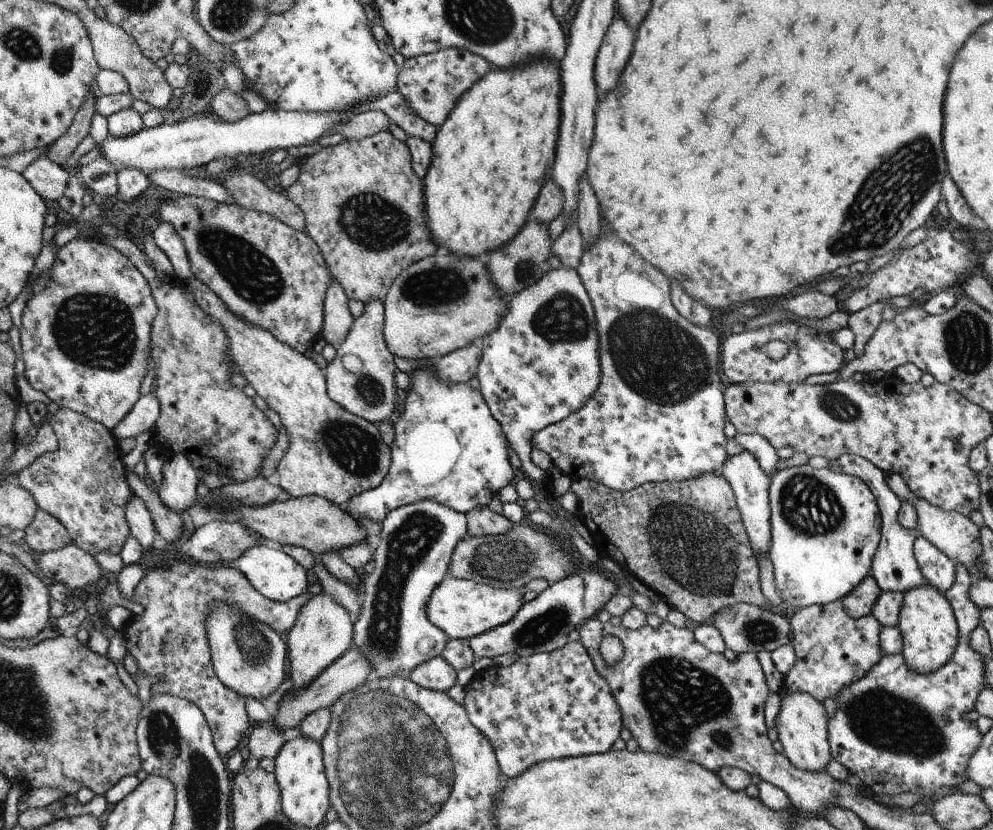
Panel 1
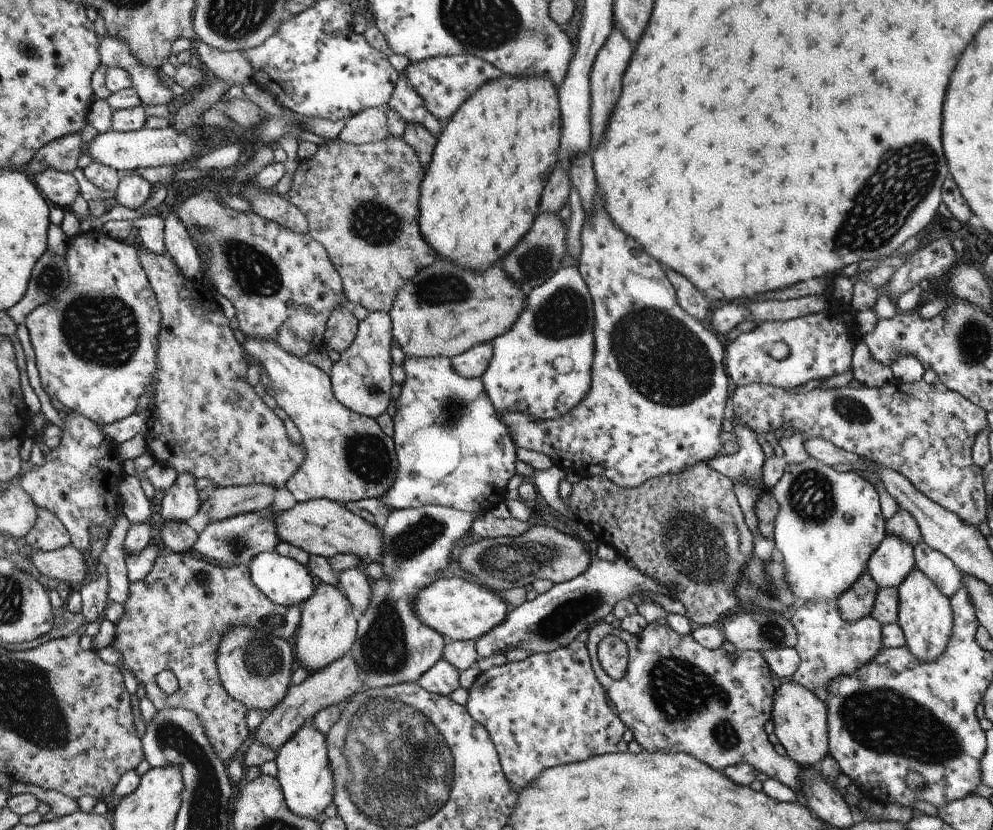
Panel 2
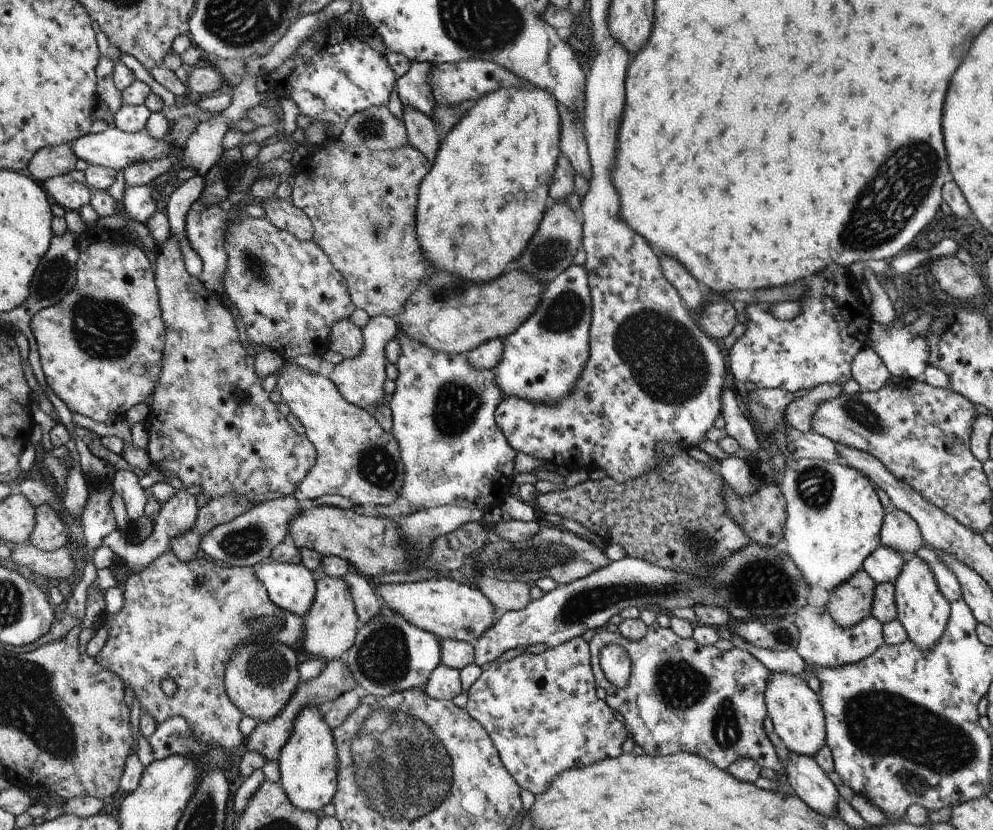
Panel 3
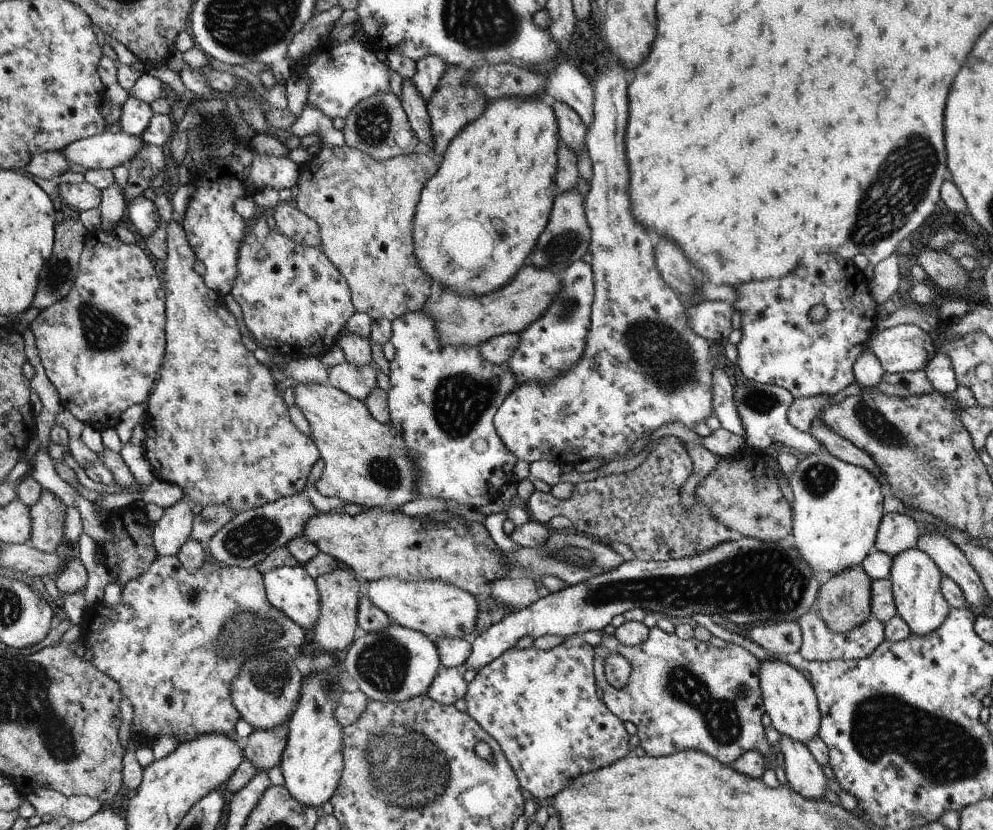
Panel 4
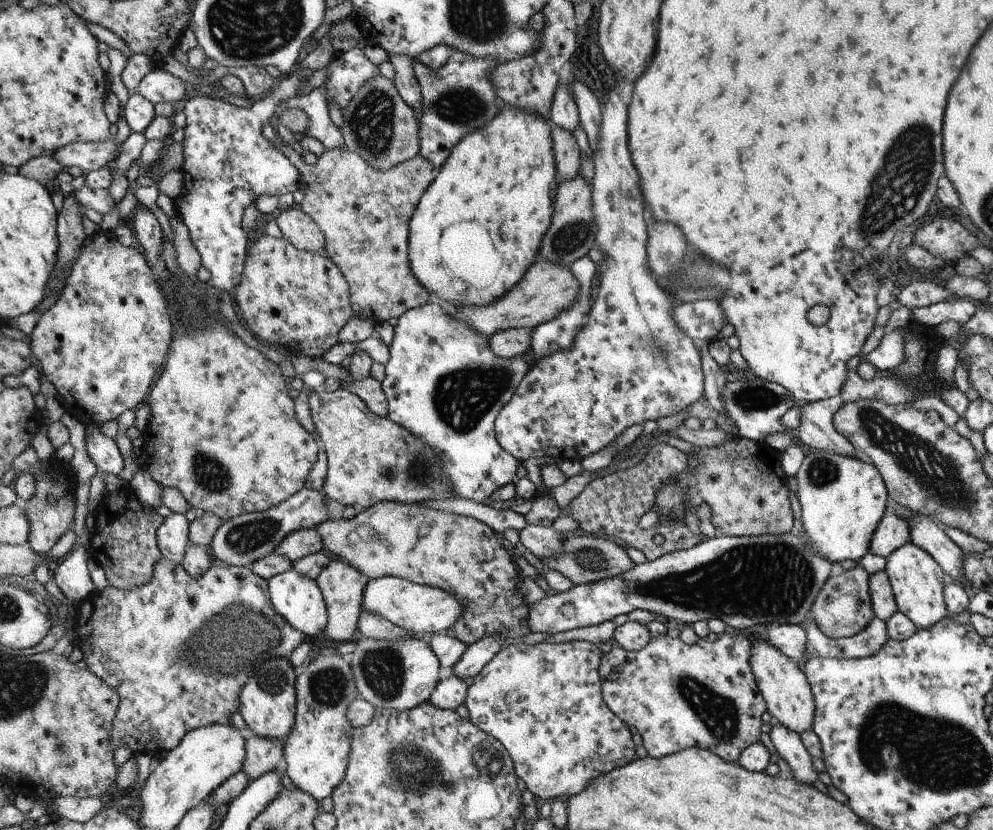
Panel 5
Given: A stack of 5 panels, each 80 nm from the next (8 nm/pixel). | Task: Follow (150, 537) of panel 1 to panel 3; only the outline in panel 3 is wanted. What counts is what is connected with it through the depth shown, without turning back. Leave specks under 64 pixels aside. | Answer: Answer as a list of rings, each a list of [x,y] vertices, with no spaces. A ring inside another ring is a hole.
[[[115,470],[113,490],[120,502],[120,509],[128,514],[132,522],[144,516],[147,504],[145,489],[140,485],[140,479],[132,470]]]

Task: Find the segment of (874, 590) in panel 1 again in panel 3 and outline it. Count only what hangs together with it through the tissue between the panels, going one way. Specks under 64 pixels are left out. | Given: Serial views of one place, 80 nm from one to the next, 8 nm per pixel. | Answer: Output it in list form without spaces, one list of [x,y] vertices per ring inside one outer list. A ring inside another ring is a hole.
[[[863,569],[858,570],[846,584],[829,592],[826,610],[830,610],[838,626],[855,626],[871,616],[874,588],[874,580]]]

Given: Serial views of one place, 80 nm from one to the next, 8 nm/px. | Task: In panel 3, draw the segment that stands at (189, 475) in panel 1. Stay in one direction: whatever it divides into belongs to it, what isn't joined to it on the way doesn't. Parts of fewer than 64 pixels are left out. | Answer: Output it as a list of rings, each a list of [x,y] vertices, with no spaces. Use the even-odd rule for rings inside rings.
[[[182,486],[182,489],[176,490],[176,493],[168,502],[160,506],[158,518],[153,524],[154,529],[152,530],[152,534],[139,545],[130,543],[126,539],[126,534],[120,532],[118,528],[104,536],[103,544],[110,547],[116,557],[119,558],[124,565],[128,566],[133,574],[140,576],[142,570],[148,569],[154,561],[157,561],[162,554],[166,553],[166,550],[171,550],[170,546],[172,545],[172,541],[175,537],[178,537],[178,534],[186,533],[194,526],[200,510],[196,502],[197,496],[188,493],[187,489],[188,486]]]

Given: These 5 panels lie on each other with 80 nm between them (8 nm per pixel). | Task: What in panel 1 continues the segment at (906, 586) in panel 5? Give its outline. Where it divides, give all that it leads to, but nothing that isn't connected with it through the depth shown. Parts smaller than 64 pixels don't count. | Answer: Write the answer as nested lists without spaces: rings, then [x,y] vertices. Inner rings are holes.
[[[924,583],[904,594],[898,628],[903,636],[902,654],[907,667],[920,674],[930,674],[944,666],[957,645],[958,627],[948,599],[936,587]]]

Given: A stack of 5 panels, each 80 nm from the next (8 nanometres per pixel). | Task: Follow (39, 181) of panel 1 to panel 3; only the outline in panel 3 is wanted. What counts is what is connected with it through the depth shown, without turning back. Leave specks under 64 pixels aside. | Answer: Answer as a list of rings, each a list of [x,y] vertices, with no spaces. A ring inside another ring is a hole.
[[[70,174],[52,176],[42,182],[46,194],[65,211],[78,211],[82,206],[90,205],[91,188],[87,184],[76,182]]]

